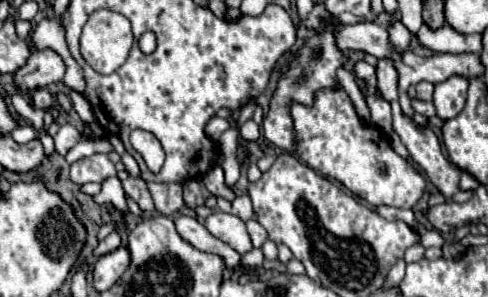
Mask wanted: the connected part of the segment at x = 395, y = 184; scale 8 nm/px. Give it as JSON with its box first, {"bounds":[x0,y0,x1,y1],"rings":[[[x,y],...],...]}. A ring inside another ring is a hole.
{"bounds":[291,86,423,208],"rings":[[[341,86],[317,90],[311,106],[293,102],[291,118],[295,126],[295,156],[325,178],[341,182],[371,206],[413,208],[423,196],[423,176],[407,160],[395,154],[379,128],[357,126],[363,122],[355,112],[353,100]]]}

